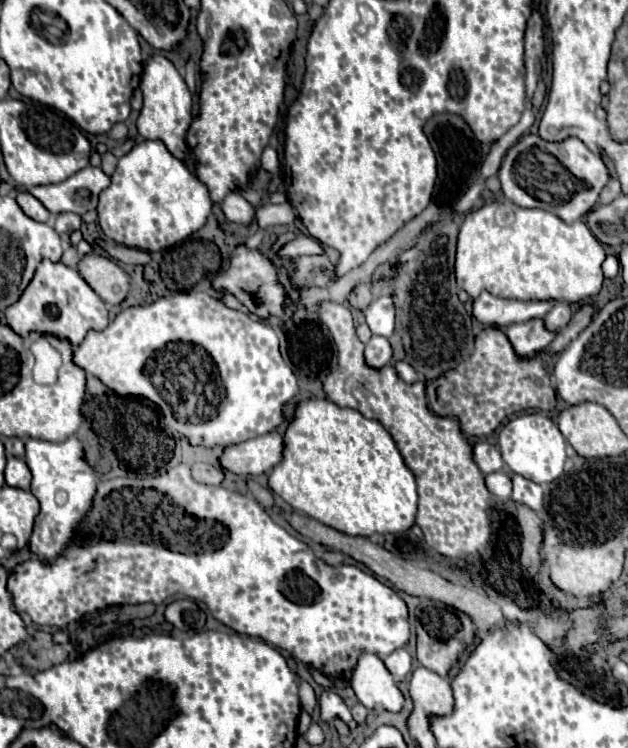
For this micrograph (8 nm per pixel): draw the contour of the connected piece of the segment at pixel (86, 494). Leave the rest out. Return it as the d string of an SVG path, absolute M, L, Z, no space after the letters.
M76 436L64 442L48 442L38 438L26 440L26 462L32 470L32 494L40 502L40 514L34 522L34 532L30 538L30 550L44 562L56 558L64 544L70 540L76 524L92 506L96 492L96 472L84 460L84 448Z

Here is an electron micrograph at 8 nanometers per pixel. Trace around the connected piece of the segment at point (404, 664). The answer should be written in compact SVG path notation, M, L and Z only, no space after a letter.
M398 648L392 654L388 654L384 658L384 664L396 678L406 678L412 672L412 656L406 648Z

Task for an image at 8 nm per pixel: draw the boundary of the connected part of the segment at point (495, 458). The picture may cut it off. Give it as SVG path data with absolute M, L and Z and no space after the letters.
M488 442L474 444L474 460L484 474L492 474L492 472L498 472L504 468L504 458L502 458L500 450Z

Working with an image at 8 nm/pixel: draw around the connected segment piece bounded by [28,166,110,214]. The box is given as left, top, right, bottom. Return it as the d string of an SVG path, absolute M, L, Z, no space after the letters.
M86 166L84 170L72 174L64 182L52 186L34 186L28 188L32 196L36 196L44 208L52 214L60 212L76 212L86 214L88 210L96 210L98 194L110 184L110 178L96 166Z

